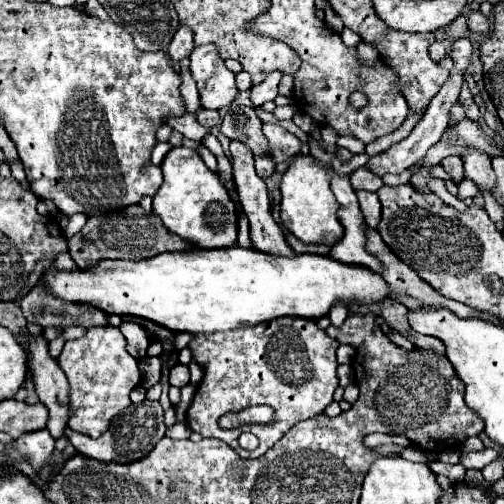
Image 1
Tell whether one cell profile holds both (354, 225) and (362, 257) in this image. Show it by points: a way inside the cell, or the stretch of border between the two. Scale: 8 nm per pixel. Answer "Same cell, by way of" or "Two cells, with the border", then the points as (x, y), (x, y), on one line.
Same cell, by way of (350, 242)

